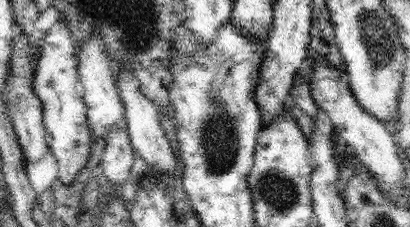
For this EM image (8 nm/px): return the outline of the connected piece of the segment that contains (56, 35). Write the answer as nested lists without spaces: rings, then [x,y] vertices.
[[[61,18],[43,36],[33,88],[42,103],[44,128],[48,147],[57,158],[59,172],[57,179],[67,186],[75,184],[81,170],[90,160],[92,137],[86,114],[86,105],[77,84],[77,58],[75,58],[75,40],[67,32]]]

